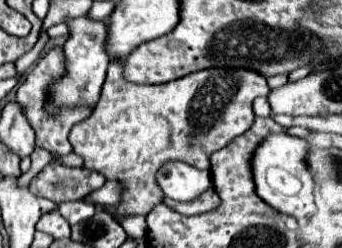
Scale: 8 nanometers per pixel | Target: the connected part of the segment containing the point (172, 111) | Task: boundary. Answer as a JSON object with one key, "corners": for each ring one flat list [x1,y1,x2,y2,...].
{"corners":[[125,59,109,63,99,105,95,107,95,111,89,119,73,125,73,129,69,133,69,143,73,145,73,153,77,153,85,159,87,169,99,171,107,179,123,181,125,191,123,191,121,203,117,205,117,211,113,213,117,219,127,213,147,215,159,203,167,205,173,211,179,211,181,215,197,215,197,213,213,211,219,205,219,197,213,189,207,191,205,197,187,201,187,203,161,201,163,191,155,183,155,171,165,161,183,161,197,169,209,169,209,155,213,151,225,147,239,133,245,133,251,127,251,123,255,119,253,99,261,97,261,95,269,95,267,79,263,75,247,71,247,69,207,69,207,71,197,71,197,73,185,75,183,79,175,79,175,81,169,81,163,85,131,85,123,77,123,65,125,65]]}

